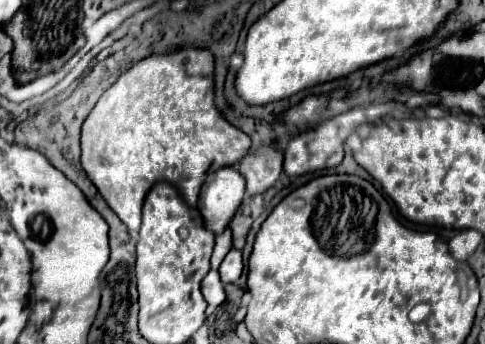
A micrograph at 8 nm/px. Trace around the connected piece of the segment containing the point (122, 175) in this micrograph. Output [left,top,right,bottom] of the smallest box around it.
[82,47,250,237]

